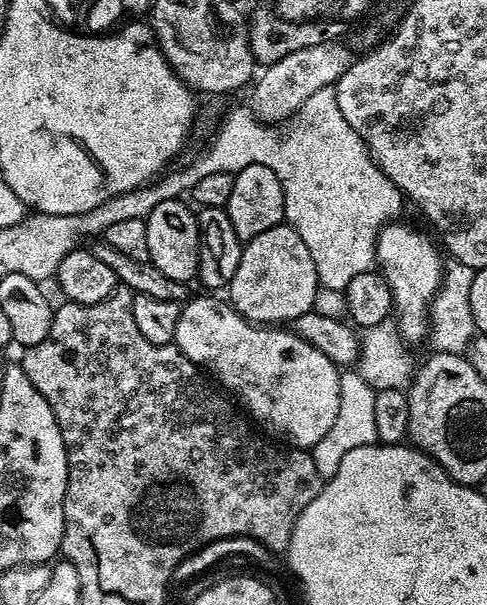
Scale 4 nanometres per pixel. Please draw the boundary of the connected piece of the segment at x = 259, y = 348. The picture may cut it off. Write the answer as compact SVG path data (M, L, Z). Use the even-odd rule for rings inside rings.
M218 296L206 297L210 298L191 297L182 306L173 345L180 352L184 352L188 360L204 366L206 362L205 369L215 379L218 377L223 382L221 385L235 399L242 398L241 405L250 409L251 419L259 418L260 421L275 426L280 433L287 434L294 441L291 443L295 447L313 448L320 436L324 436L324 432L332 428L332 420L336 420L336 412L340 409L339 367L332 360L328 360L324 352L317 351L312 344L296 337L293 331L247 322L229 301L222 299L221 302L218 299L221 297Z

